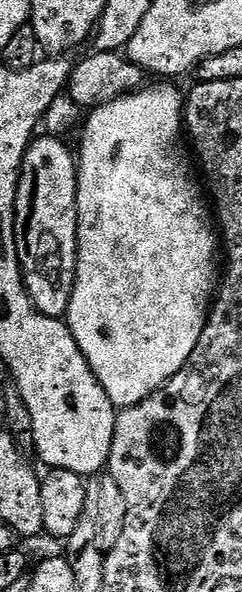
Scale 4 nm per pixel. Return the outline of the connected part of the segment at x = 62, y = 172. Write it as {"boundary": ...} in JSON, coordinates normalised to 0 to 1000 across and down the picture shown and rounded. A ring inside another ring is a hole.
{"boundary":[[[248,231],[136,233],[83,280],[66,321],[66,426],[124,508],[169,532],[240,539],[281,530],[314,473],[314,284],[318,270]]]}

